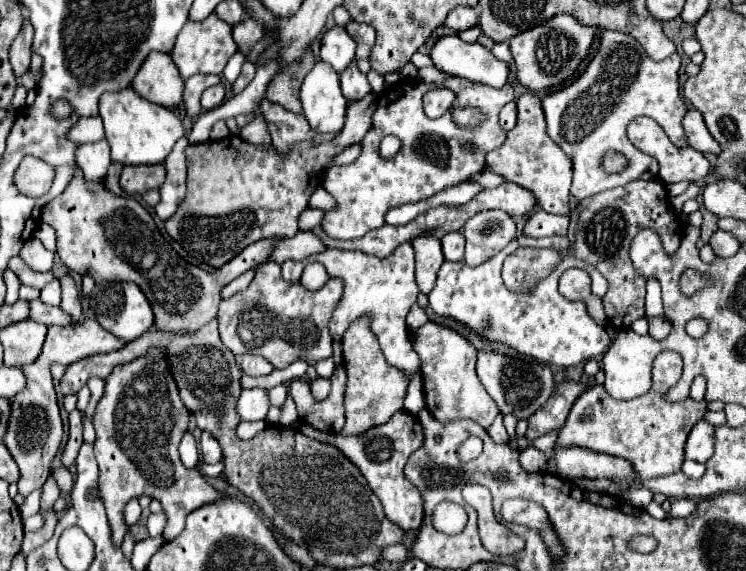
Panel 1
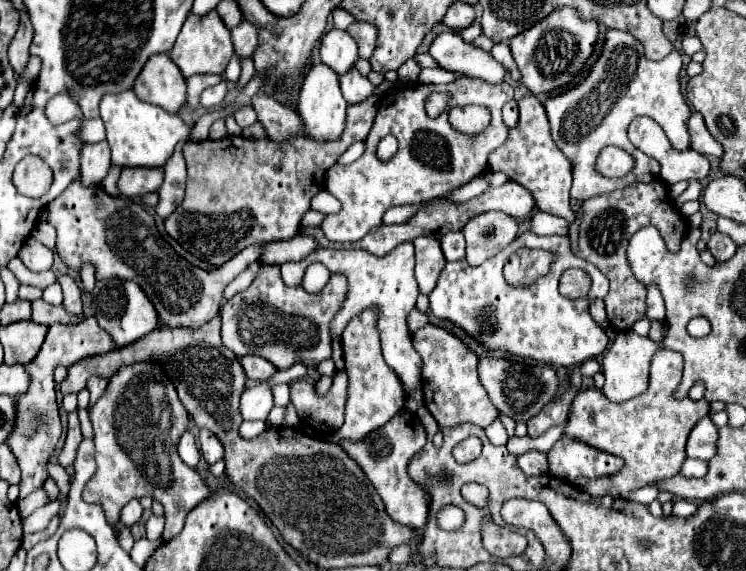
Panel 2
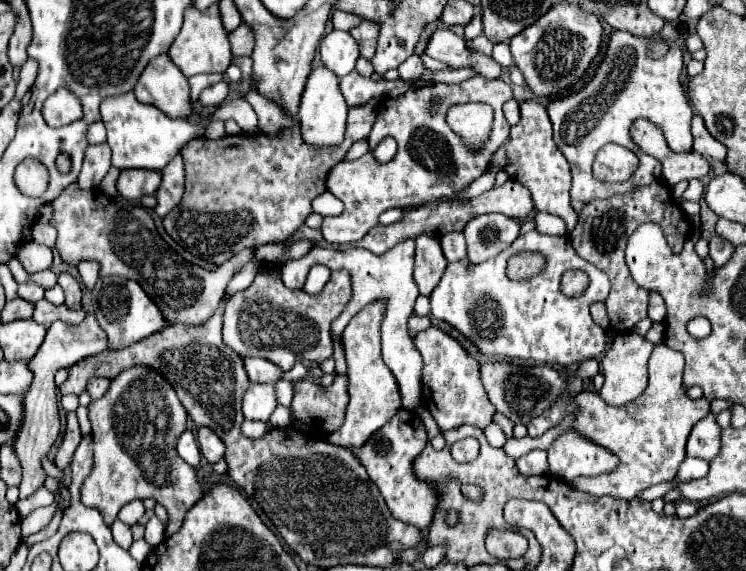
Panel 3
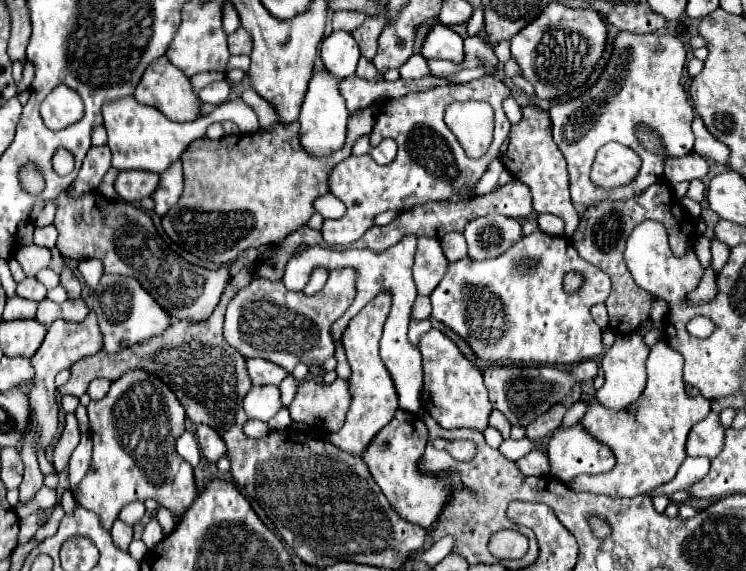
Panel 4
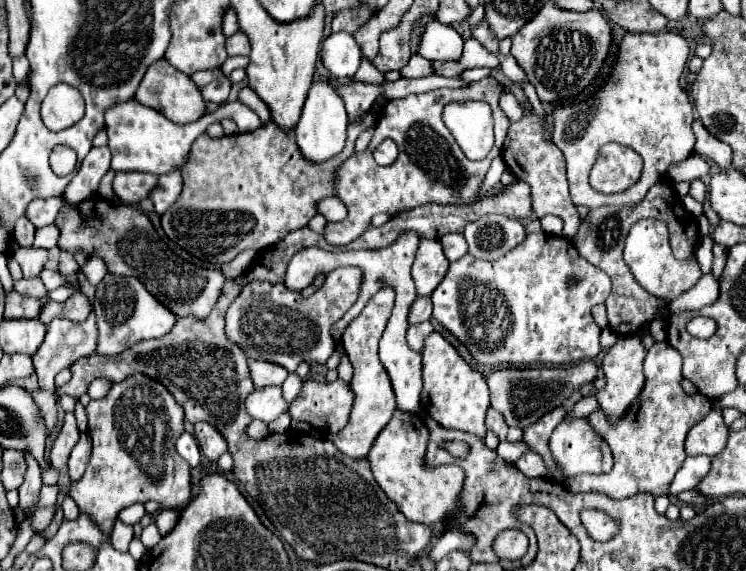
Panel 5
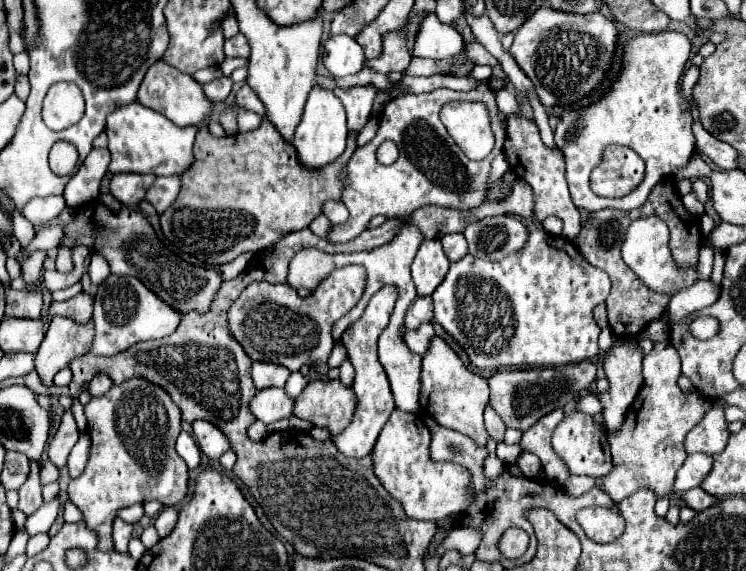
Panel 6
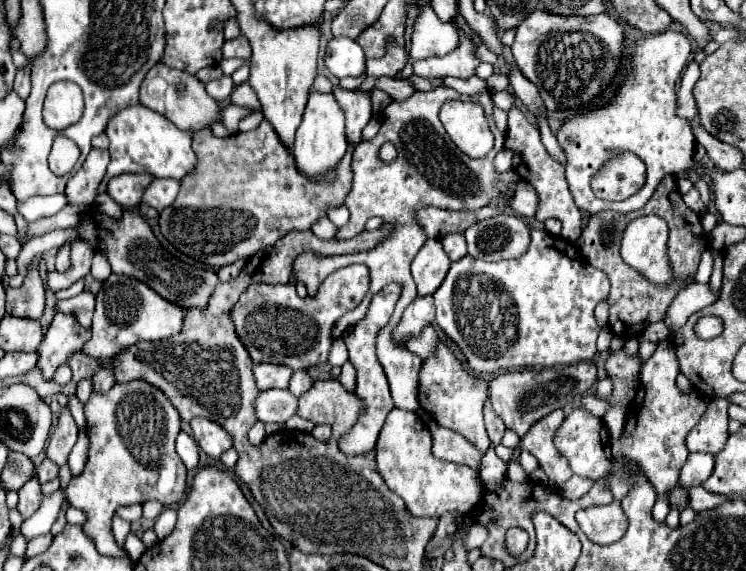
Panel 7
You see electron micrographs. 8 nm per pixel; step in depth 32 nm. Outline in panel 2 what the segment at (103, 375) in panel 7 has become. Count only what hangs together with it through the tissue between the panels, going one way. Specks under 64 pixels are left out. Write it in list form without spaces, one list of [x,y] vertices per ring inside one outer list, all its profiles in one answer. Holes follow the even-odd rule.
[[[90,378],[90,380],[88,380],[88,386],[86,386],[88,392],[90,392],[90,404],[87,407],[88,412],[90,412],[92,404],[104,394],[106,386],[108,386],[108,380],[104,380],[104,378]]]

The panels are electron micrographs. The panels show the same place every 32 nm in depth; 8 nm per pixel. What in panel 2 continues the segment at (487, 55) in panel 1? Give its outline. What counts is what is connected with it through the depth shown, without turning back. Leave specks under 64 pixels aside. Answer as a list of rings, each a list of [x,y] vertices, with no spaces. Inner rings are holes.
[[[440,32],[432,40],[428,54],[450,72],[464,72],[470,78],[482,78],[490,84],[502,82],[506,74],[506,68],[500,66],[488,52],[476,48],[474,44],[466,44],[454,32]]]

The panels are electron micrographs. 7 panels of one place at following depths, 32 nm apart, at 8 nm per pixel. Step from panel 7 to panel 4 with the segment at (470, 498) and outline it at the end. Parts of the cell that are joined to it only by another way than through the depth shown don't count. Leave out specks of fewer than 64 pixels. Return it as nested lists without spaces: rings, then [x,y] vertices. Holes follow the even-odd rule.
[[[398,410],[394,418],[374,436],[372,444],[368,446],[368,452],[364,452],[364,462],[368,464],[376,484],[388,498],[388,502],[396,508],[396,512],[406,518],[412,524],[420,524],[422,528],[432,528],[442,514],[444,506],[448,504],[448,498],[460,490],[462,480],[458,470],[444,470],[436,476],[424,474],[418,470],[420,456],[424,454],[428,442],[428,430],[426,424],[418,414]]]

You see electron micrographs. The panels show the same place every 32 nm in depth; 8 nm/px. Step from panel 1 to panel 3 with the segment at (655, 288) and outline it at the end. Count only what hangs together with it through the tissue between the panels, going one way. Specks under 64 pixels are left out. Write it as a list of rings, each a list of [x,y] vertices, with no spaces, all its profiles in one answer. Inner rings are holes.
[[[650,292],[650,308],[648,308],[648,318],[652,322],[662,322],[666,316],[666,304],[658,292]]]

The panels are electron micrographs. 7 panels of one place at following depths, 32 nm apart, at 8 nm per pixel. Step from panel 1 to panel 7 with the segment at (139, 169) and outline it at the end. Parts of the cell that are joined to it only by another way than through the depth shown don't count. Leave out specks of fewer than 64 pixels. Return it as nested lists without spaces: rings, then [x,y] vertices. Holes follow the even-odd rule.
[[[120,174],[108,182],[108,196],[124,210],[136,208],[150,182],[152,176],[148,174]]]

